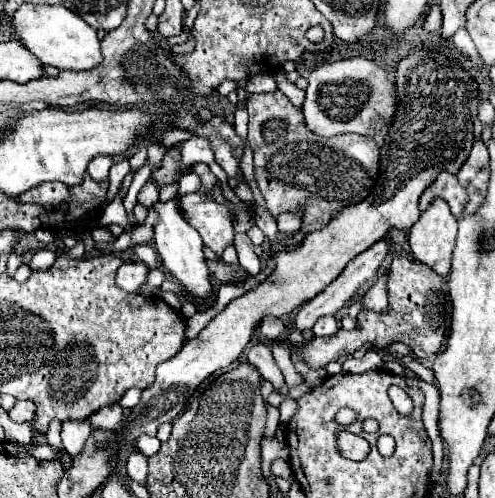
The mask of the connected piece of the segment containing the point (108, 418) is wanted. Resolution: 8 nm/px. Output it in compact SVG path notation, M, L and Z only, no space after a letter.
M119 404L101 408L99 412L95 412L91 418L91 428L93 430L107 430L107 432L119 432L123 426L123 408Z

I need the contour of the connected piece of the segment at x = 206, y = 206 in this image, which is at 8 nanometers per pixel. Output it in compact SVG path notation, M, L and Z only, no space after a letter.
M197 164L195 166L195 172L201 176L201 188L195 192L195 194L187 194L181 198L181 212L183 212L183 218L191 224L199 234L207 234L207 246L213 250L213 252L221 252L225 250L225 246L233 244L233 224L229 224L229 210L223 206L223 204L217 204L213 202L211 198L207 198L207 190L217 182L217 178L211 174L209 166L207 164Z

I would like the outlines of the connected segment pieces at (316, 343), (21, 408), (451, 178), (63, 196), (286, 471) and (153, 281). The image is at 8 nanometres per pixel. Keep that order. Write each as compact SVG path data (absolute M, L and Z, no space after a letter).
M395 256L391 270L387 274L389 290L389 310L361 310L359 324L361 328L339 330L329 338L313 338L307 346L301 346L301 354L311 368L323 368L331 360L337 360L343 354L351 354L365 344L371 344L375 350L383 350L393 342L407 344L417 358L433 358L439 354L445 340L445 316L449 330L449 298L447 298L447 280L449 276L439 276L427 264L409 260L405 256Z
M25 400L25 402L15 402L15 406L9 410L9 418L15 422L29 422L35 414L35 404Z
M443 172L441 176L437 176L437 180L419 198L419 210L425 210L433 198L443 198L449 204L451 212L459 218L461 212L463 212L463 206L467 202L467 192L457 182L457 176L455 174Z
M47 182L47 184L39 184L39 188L31 188L23 196L19 196L17 200L43 204L43 206L55 206L55 204L61 204L63 200L67 200L67 198L69 198L69 192L67 192L65 184Z
M275 460L271 464L271 472L273 472L273 476L281 476L281 478L293 482L293 472L291 472L291 466L287 460Z
M149 270L147 280L145 280L145 290L139 290L139 292L149 296L149 294L153 294L155 288L159 288L163 284L163 280L165 280L165 274L161 270Z

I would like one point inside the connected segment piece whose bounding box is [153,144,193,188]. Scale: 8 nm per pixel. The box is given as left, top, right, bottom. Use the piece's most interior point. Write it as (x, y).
(170, 170)

